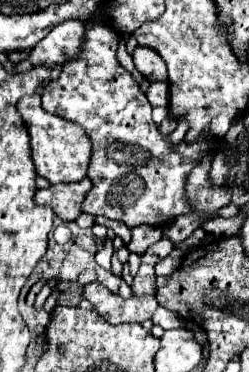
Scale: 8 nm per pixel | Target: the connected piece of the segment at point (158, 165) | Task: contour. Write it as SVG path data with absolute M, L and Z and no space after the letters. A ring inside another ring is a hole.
M88 20L84 44L80 48L78 58L64 62L60 76L56 80L50 80L44 86L42 108L46 108L50 114L62 116L70 122L84 126L86 134L92 140L92 156L88 166L88 178L92 182L92 190L86 194L82 202L82 212L124 222L128 228L136 228L142 224L162 228L172 218L186 214L190 210L184 198L186 176L206 154L212 152L212 148L204 140L198 140L194 144L182 142L180 146L174 148L168 142L168 136L160 134L160 130L150 118L148 98L140 92L130 72L120 66L116 58L116 50L118 50L118 34L94 20Z

